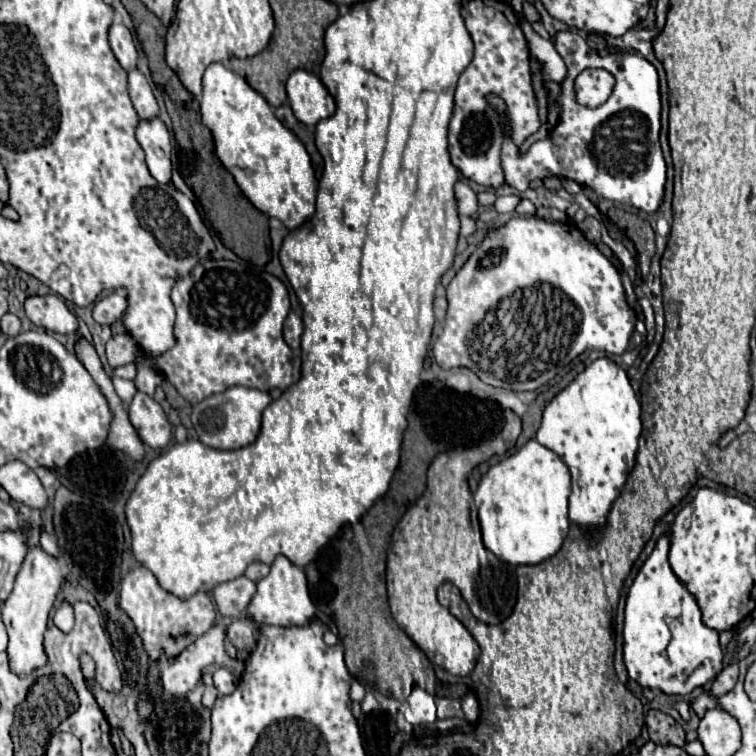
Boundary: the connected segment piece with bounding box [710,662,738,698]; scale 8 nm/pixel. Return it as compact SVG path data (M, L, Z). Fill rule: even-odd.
M732 662L730 666L726 666L726 668L716 676L716 680L712 682L710 694L712 694L714 698L724 696L728 690L732 690L732 688L734 688L736 678L738 678L738 664L736 664L736 662Z

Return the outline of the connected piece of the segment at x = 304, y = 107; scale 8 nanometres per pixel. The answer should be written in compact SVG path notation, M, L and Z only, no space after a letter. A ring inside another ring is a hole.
M294 70L286 82L286 92L294 116L306 126L316 126L318 120L332 116L336 110L334 98L310 72Z

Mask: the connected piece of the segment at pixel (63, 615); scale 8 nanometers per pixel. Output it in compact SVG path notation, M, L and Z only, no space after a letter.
M64 602L58 612L54 614L54 626L60 628L62 632L70 632L70 628L74 626L74 614L72 614L72 606L68 602Z

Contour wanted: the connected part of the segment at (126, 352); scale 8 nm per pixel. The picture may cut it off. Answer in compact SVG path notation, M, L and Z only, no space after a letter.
M118 334L108 340L108 364L112 368L134 362L136 354L138 354L138 348L134 346L134 340L130 334Z

